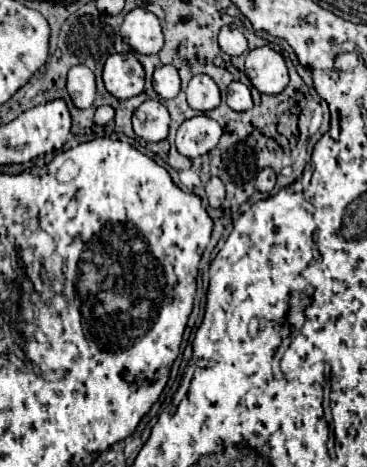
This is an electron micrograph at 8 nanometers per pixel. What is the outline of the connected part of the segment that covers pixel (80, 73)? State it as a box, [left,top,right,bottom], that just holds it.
[68,64,96,108]

